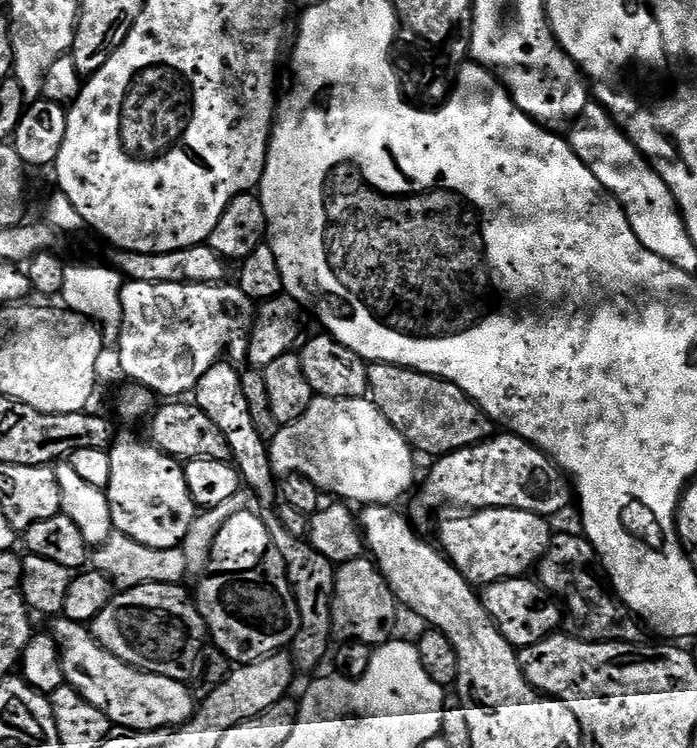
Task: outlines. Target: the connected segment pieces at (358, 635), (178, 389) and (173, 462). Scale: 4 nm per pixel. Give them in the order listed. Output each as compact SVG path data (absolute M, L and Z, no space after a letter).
M361 558L347 560L336 570L334 598L332 599L332 627L341 641L358 640L373 646L388 643L396 628L398 598L392 593L387 578L380 572L375 560Z
M128 280L124 289L120 291L120 301L124 318L122 321L123 331L128 331L128 336L132 340L124 340L120 344L120 368L128 375L129 381L141 384L144 388L152 389L153 393L164 395L164 398L184 398L187 394L195 393L198 382L203 378L208 370L214 365L221 363L225 359L224 351L236 340L236 335L240 331L247 329L254 320L254 304L248 299L246 294L235 283L221 282L218 284L155 284L154 282L138 282L137 280Z
M119 440L108 452L110 482L106 489L115 531L144 546L181 547L198 515L198 505L186 484L184 464L151 442Z

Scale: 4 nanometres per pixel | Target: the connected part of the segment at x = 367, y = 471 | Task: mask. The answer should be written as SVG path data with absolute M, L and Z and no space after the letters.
M316 396L300 417L279 429L276 437L271 437L272 468L277 477L287 478L293 474L307 476L316 487L325 493L333 492L333 497L346 502L357 500L360 506L383 504L395 505L412 488L416 480L416 460L412 457L413 445L403 432L398 431L386 418L384 411L371 399L330 398Z

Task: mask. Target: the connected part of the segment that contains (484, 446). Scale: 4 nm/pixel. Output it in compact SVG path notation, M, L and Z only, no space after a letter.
M496 434L481 444L443 453L424 480L416 509L410 512L411 519L417 525L428 524L432 520L432 508L443 504L457 504L460 510L529 508L549 518L555 518L571 504L573 507L574 485L552 457L521 436L507 435Z

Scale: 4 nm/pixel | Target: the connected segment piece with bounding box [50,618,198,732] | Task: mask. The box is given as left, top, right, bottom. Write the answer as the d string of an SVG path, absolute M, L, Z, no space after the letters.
M56 618L51 623L51 635L61 648L60 661L67 687L82 693L88 702L108 716L113 725L124 730L158 732L184 724L196 711L197 697L192 697L193 689L188 689L185 681L128 664L100 644L83 624L67 618Z

